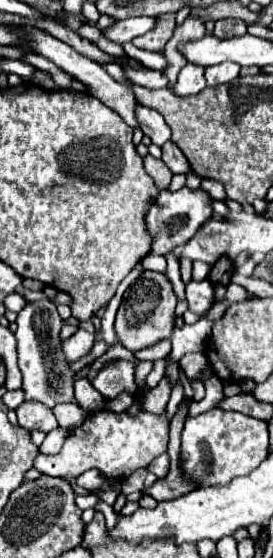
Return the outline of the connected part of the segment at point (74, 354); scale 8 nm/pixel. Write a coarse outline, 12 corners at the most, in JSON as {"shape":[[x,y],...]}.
{"shape":[[78,329],[64,341],[64,353],[74,363],[90,351],[94,335]]}

